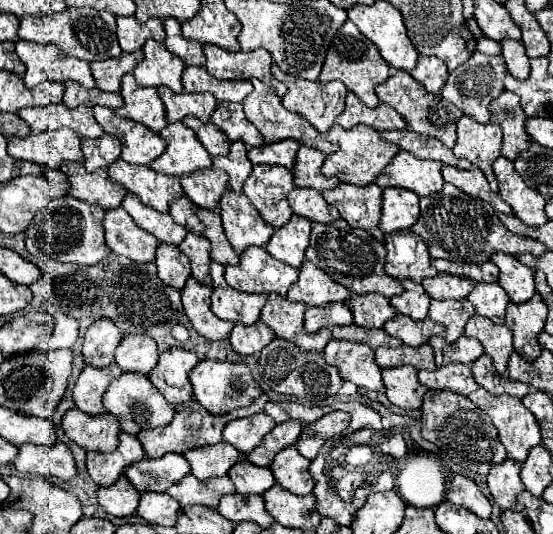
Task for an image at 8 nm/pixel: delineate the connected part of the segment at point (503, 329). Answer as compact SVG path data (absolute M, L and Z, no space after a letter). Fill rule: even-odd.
M476 314L468 320L464 334L468 338L480 340L486 354L490 354L490 358L494 360L496 370L500 374L506 374L506 364L508 364L508 358L514 350L512 332L508 330L508 326L498 326L498 324L490 322L488 318Z

